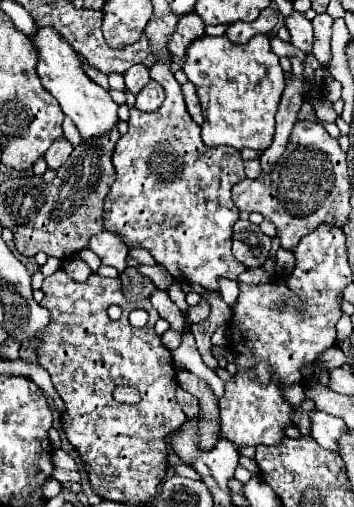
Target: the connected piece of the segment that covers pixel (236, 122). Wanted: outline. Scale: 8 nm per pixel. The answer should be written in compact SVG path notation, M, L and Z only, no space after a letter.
M204 34L188 46L182 70L186 78L196 86L196 94L200 98L200 106L206 120L202 126L202 140L206 146L224 144L236 150L242 150L242 148L266 150L272 144L274 116L284 90L284 70L278 62L278 56L272 52L268 36L254 36L246 44L234 44L226 34L224 36Z

